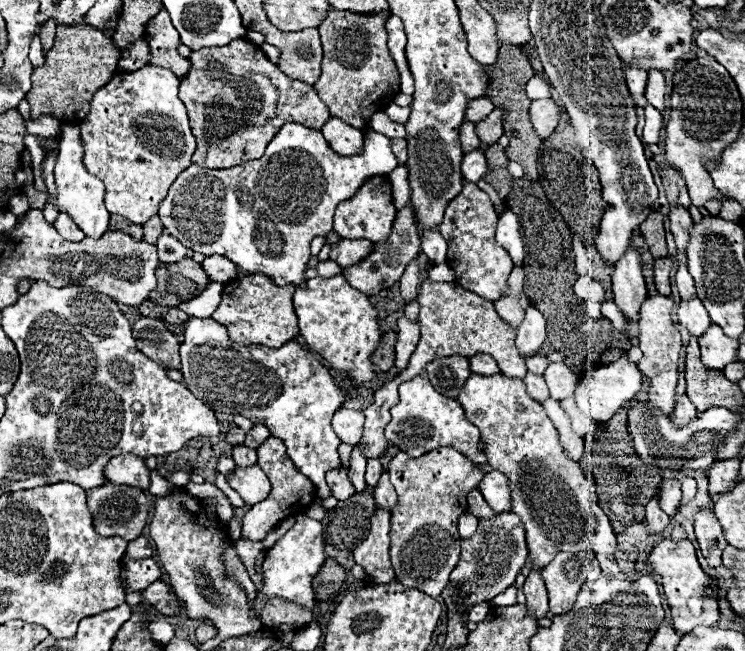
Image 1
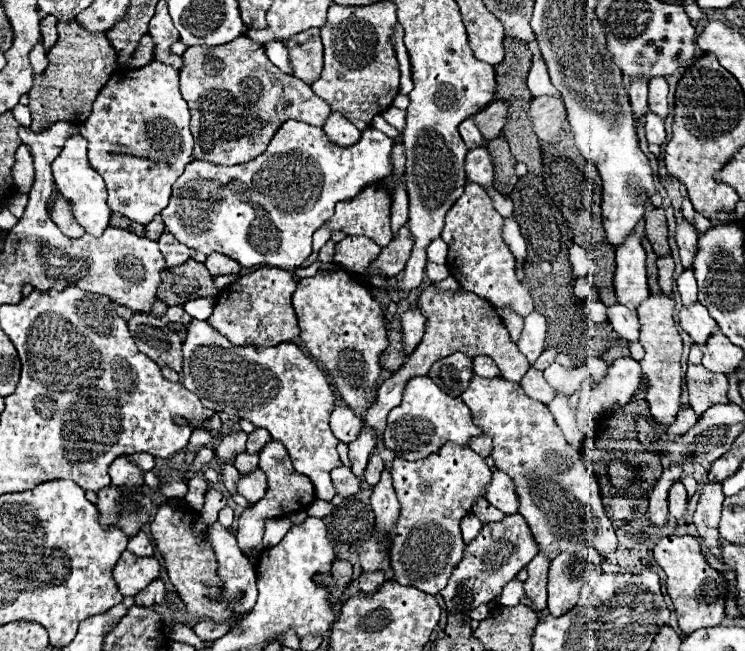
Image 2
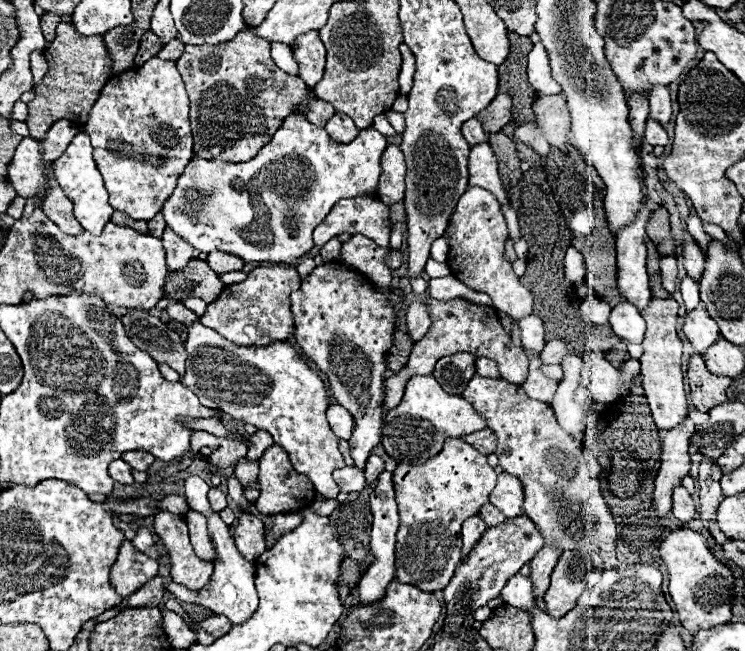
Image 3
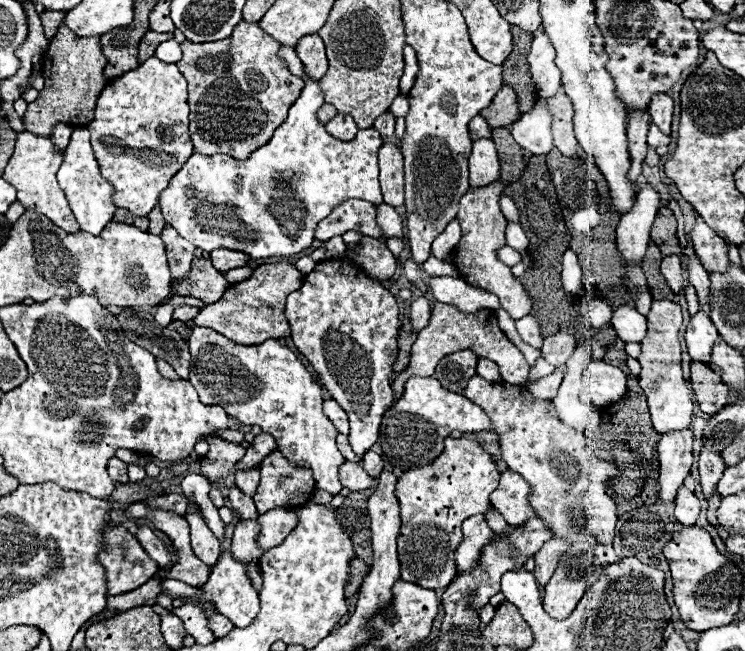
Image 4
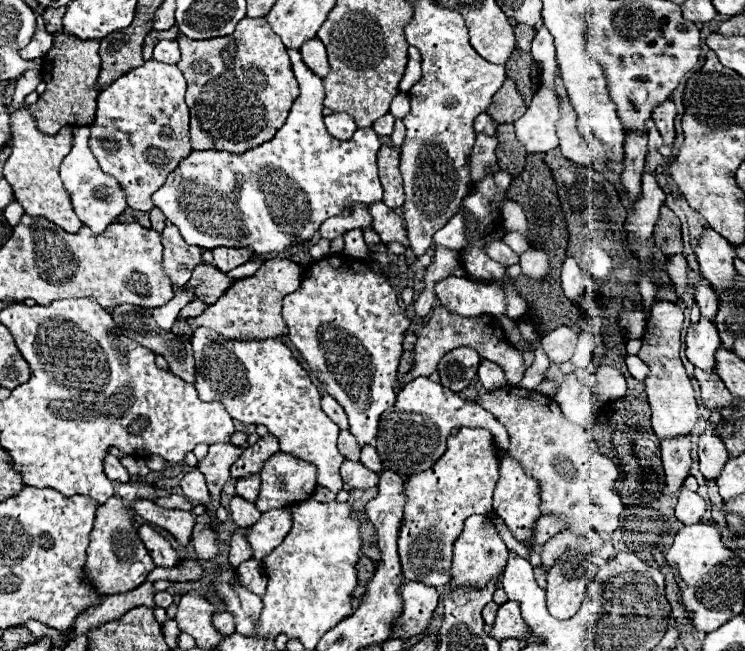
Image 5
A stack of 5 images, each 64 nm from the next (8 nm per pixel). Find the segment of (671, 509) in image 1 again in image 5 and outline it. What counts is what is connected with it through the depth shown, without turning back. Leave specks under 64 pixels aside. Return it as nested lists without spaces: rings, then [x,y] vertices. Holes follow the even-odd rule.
[[[680,490],[676,504],[676,518],[684,524],[698,524],[706,512],[706,502],[692,490]]]

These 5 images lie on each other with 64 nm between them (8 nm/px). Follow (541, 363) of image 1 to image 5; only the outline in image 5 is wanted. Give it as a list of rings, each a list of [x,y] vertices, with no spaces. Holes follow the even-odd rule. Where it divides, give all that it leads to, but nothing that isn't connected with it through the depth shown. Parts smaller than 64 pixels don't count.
[[[560,326],[542,338],[542,348],[554,362],[566,362],[572,358],[578,342],[578,334],[566,326]]]

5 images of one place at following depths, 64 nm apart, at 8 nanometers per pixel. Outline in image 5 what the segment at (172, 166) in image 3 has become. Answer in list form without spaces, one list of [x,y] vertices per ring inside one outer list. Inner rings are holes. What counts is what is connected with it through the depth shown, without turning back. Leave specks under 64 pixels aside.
[[[152,59],[126,73],[120,80],[114,80],[106,90],[98,94],[98,110],[90,126],[90,150],[96,156],[100,168],[106,174],[118,178],[128,196],[128,206],[134,210],[148,212],[154,206],[150,196],[162,186],[162,182],[178,166],[178,162],[192,152],[188,132],[188,106],[184,102],[184,92],[186,80],[177,65]]]

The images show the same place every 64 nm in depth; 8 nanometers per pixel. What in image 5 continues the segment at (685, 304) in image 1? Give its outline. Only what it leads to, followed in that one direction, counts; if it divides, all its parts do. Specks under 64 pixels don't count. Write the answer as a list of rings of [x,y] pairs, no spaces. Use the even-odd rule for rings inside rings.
[[[700,318],[698,324],[690,324],[686,334],[686,356],[704,372],[714,372],[716,368],[716,352],[722,346],[716,326],[710,320]]]

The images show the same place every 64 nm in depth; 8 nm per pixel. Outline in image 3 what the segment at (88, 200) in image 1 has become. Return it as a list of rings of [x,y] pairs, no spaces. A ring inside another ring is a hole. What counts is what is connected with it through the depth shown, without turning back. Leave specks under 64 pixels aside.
[[[80,130],[72,138],[66,152],[54,162],[54,174],[56,174],[56,180],[62,186],[64,194],[74,204],[74,216],[82,224],[82,228],[92,232],[92,234],[100,234],[102,228],[108,224],[114,210],[108,204],[108,192],[106,192],[102,176],[100,176],[100,172],[98,172],[98,168],[94,164],[92,144],[90,144],[90,138],[88,138],[88,134],[84,130]]]

